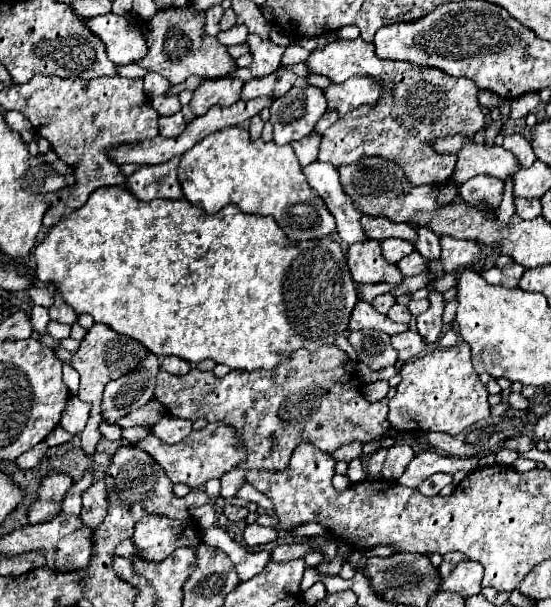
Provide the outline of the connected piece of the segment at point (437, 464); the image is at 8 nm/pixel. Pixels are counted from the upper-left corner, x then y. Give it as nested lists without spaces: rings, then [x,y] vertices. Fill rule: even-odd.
[[[421,450],[409,462],[403,476],[397,480],[403,486],[417,488],[423,480],[433,476],[435,472],[455,474],[459,470],[473,472],[477,468],[477,458],[457,458],[457,456],[441,456],[435,450]]]

